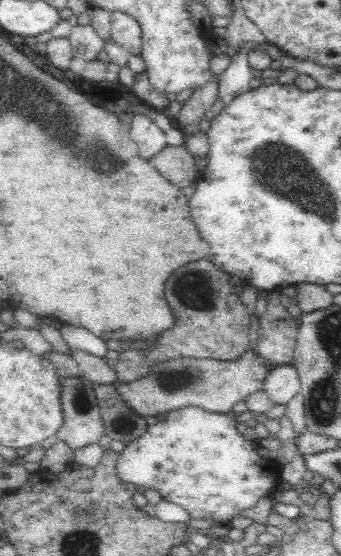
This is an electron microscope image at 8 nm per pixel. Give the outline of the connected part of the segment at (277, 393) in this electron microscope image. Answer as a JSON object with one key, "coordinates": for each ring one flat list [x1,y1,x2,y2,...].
{"coordinates":[[288,364,274,366,268,371,263,388,276,404,286,404,300,392,298,369]]}

